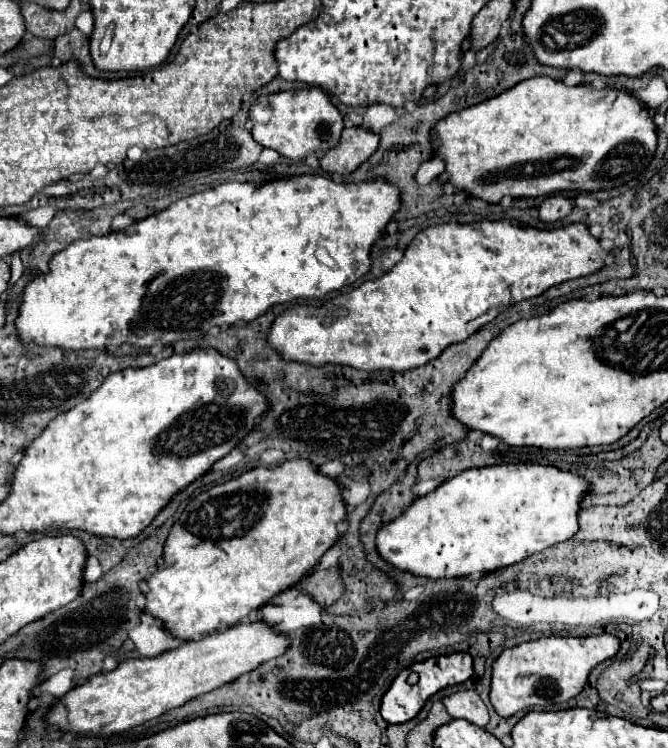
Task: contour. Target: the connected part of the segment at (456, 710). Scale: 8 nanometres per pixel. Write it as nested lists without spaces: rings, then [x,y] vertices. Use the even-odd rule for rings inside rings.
[[[457,691],[445,697],[443,705],[453,719],[467,719],[477,727],[485,727],[489,723],[487,707],[475,691]]]

